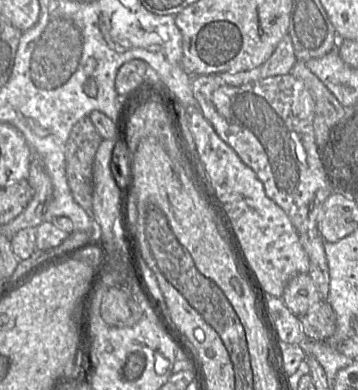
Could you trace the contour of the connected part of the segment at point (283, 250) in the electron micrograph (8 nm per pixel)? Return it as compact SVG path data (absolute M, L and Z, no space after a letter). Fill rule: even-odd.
M185 108L190 130L207 173L207 185L223 204L245 256L271 297L282 297L291 278L309 273L309 258L285 211L265 193L263 183L237 153L216 133L198 108Z

